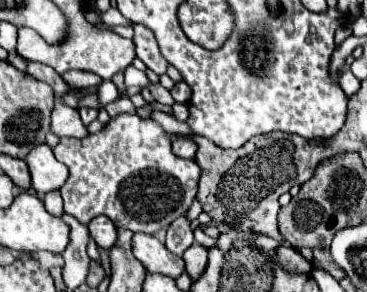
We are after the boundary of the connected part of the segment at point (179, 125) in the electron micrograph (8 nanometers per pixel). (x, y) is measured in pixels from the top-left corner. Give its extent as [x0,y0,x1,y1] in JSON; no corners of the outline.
[152,110,194,136]

